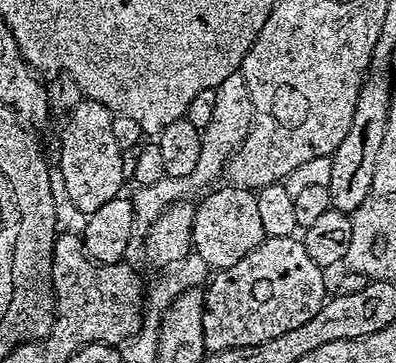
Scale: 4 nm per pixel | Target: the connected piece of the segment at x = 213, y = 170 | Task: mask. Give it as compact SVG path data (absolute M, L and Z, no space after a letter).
M235 74L230 79L222 83L222 87L216 91L216 106L212 113L212 128L214 136L218 140L203 139L202 149L200 150L200 162L196 162L196 170L192 170L192 174L188 174L184 178L172 178L165 176L160 178L160 182L152 182L152 186L144 186L138 188L133 193L134 214L139 221L153 222L165 208L177 202L177 200L185 200L197 188L205 189L207 186L213 185L214 179L221 177L224 172L224 165L228 159L228 154L235 152L242 145L242 138L248 134L250 129L250 105L246 98L246 83L241 74Z

